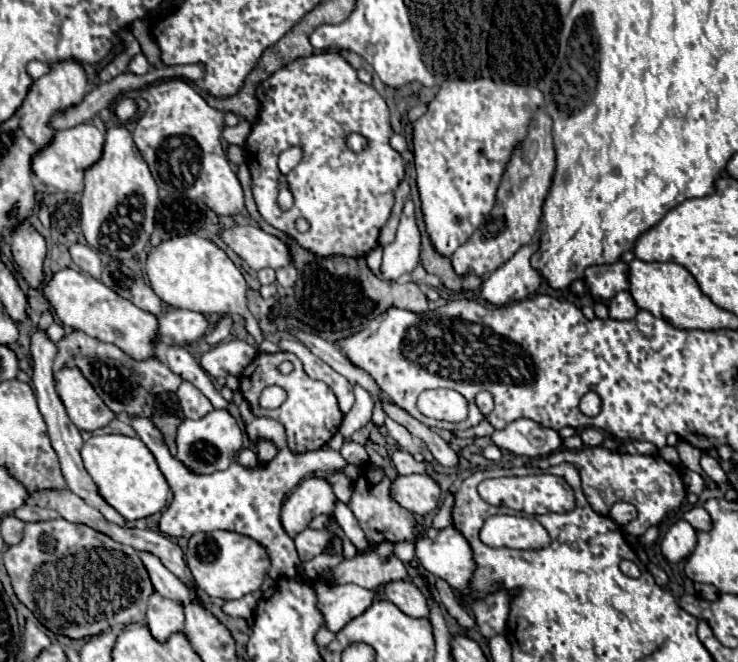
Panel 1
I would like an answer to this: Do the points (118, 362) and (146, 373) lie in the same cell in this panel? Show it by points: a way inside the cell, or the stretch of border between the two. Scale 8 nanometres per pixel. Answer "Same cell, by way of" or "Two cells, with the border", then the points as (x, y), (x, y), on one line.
Same cell, by way of (133, 366)

